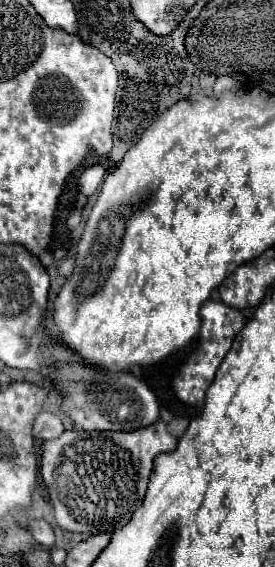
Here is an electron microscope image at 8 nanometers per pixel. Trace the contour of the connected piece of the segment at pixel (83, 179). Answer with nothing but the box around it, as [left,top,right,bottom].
[78,166,106,196]

